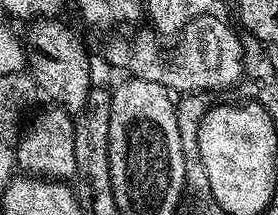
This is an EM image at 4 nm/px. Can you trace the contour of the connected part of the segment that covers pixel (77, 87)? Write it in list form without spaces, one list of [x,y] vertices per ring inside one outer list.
[[[58,17],[37,18],[30,23],[31,31],[28,32],[27,38],[25,37],[26,45],[29,47],[25,58],[29,66],[32,66],[29,73],[35,79],[36,87],[42,93],[44,90],[55,101],[52,103],[58,109],[75,116],[83,110],[93,88],[91,58],[87,55],[82,40],[65,23],[59,21]]]

